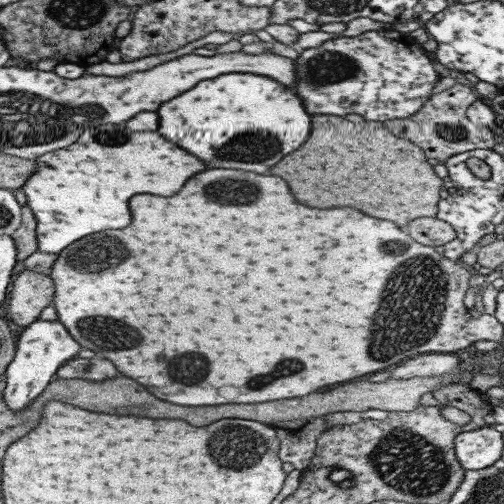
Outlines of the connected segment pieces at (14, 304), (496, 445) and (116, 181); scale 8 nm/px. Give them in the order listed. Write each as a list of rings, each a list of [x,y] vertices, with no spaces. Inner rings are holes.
[[[23,269],[13,280],[9,290],[9,316],[20,328],[31,324],[39,312],[51,304],[53,285],[47,272]]]
[[[479,427],[455,435],[454,454],[464,471],[488,468],[503,448],[501,433],[491,427]]]
[[[115,124],[87,128],[85,132],[79,134],[79,138],[73,144],[69,144],[69,148],[53,150],[38,156],[33,161],[37,165],[35,168],[37,172],[27,176],[27,182],[21,189],[26,196],[27,206],[37,220],[35,226],[37,251],[56,254],[71,242],[83,238],[85,234],[125,228],[129,224],[127,200],[131,196],[141,192],[157,196],[173,196],[191,174],[205,170],[197,158],[181,152],[181,148],[175,148],[175,144],[167,144],[155,132],[131,134],[124,126]],[[97,138],[113,138],[113,146],[105,146],[97,142]]]

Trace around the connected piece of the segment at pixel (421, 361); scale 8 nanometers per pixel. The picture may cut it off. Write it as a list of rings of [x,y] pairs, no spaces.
[[[423,353],[405,359],[402,364],[391,371],[391,379],[411,379],[415,377],[440,376],[451,372],[460,364],[459,354],[455,353]]]

